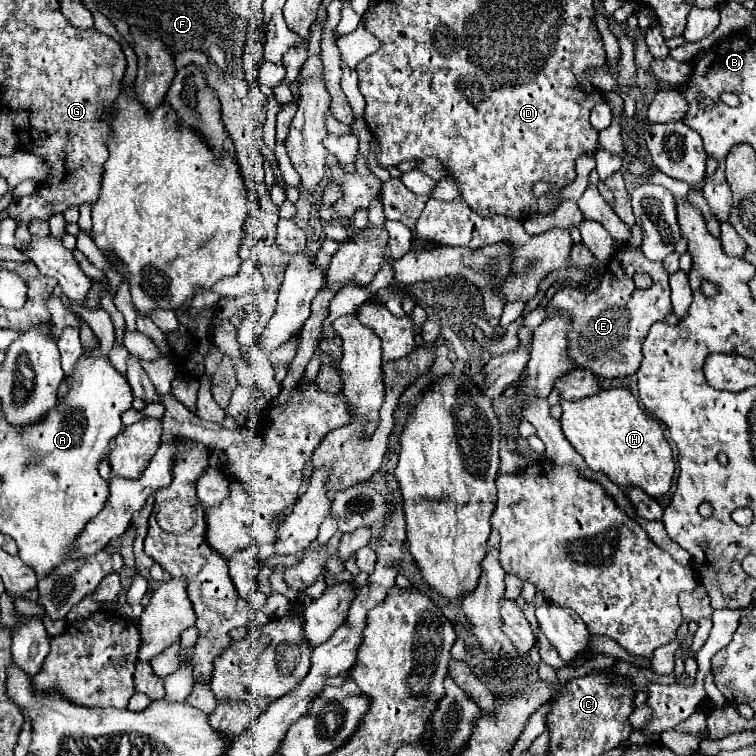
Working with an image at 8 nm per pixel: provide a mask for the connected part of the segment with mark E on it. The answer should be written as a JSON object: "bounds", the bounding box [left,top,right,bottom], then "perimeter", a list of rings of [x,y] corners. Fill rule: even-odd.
{"bounds":[548,245,672,377],"perimeter":[[[622,245],[614,251],[612,259],[606,265],[606,271],[594,291],[582,291],[582,289],[570,289],[562,287],[556,291],[552,301],[548,303],[548,317],[556,313],[556,309],[568,311],[574,315],[574,329],[570,333],[570,359],[574,361],[576,369],[588,369],[596,377],[626,377],[638,371],[638,365],[642,361],[642,341],[648,333],[648,329],[656,321],[664,321],[666,315],[672,313],[670,303],[670,285],[668,285],[668,271],[658,261],[648,261],[640,247],[632,249],[628,245]],[[634,273],[648,273],[652,277],[652,285],[648,289],[636,289],[634,287]]]}

